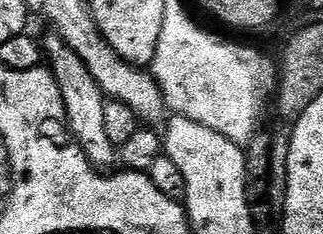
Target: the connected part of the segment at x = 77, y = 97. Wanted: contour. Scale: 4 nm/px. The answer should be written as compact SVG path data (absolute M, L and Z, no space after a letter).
M47 33L47 37L44 37L44 57L60 87L60 95L64 95L66 124L91 163L99 170L109 170L113 166L110 164L119 160L120 153L112 139L108 139L108 127L104 124L104 107L108 98L92 77L92 71L84 65L84 59L80 59L70 44L58 33Z

